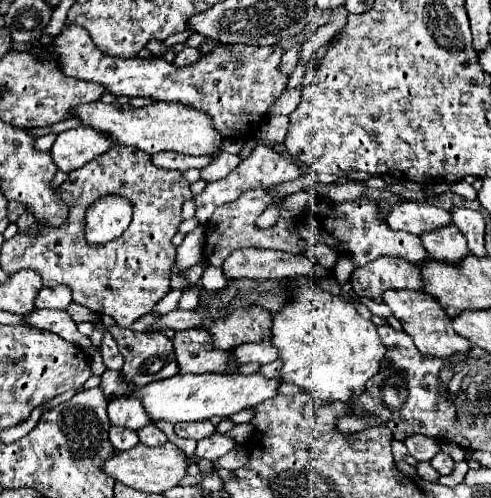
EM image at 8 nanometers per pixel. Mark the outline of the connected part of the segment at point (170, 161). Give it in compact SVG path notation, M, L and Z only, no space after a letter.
M153 154L151 162L159 168L169 168L169 170L189 170L189 168L205 168L209 162L213 160L213 156L187 156L187 154Z

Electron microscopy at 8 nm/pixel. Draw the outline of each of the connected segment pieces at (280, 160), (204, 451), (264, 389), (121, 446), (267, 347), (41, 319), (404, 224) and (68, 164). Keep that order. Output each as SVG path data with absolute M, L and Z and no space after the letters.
M259 144L259 146L255 146L255 150L251 152L249 158L245 158L235 170L231 170L229 176L221 178L221 180L217 180L217 182L209 182L209 184L205 186L205 190L203 190L199 196L195 196L197 220L199 220L201 224L205 224L205 222L211 218L211 214L213 214L213 210L215 210L217 206L223 206L223 204L227 204L227 202L237 200L243 192L247 192L247 190L251 190L251 188L271 188L271 186L279 186L279 184L285 184L285 182L299 180L299 178L303 178L303 176L305 176L305 172L303 172L295 162L291 162L291 160L287 160L285 156L281 156L279 152L275 152L275 150Z
M213 432L211 436L207 438L201 438L197 442L197 450L195 450L195 456L199 458L207 458L207 460L217 460L219 456L227 454L229 450L233 450L237 446L237 440L235 438L229 438L227 434L221 434L221 432Z
M107 370L101 378L101 390L107 400L115 398L139 398L145 412L155 422L193 422L213 416L229 418L243 408L255 408L257 404L277 396L277 378L263 378L261 374L175 374L163 382L151 382L147 386L133 386L119 370Z
M111 426L111 430L109 430L109 440L111 440L111 444L113 444L119 452L131 450L133 446L139 444L139 436L137 436L133 430L119 428L119 426Z
M265 336L259 344L243 344L233 350L237 362L247 364L247 362L257 362L257 364L269 364L271 360L277 358L277 348L271 344L271 338Z
M33 310L31 314L25 316L25 320L35 328L59 334L61 338L65 338L67 342L71 342L79 348L91 346L89 338L77 330L77 324L73 322L69 312L65 312L65 310L63 312L61 310Z
M403 202L397 204L387 216L387 224L391 230L405 230L411 234L421 234L429 230L437 230L451 224L451 212L437 208L425 202Z
M77 126L57 136L51 148L51 156L59 166L59 170L71 172L95 160L109 148L111 148L111 142L107 142L107 138L99 134L99 130L91 130L91 126Z

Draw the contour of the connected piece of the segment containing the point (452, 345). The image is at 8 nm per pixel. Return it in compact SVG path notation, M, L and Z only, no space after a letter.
M387 290L383 294L383 300L391 308L393 316L401 322L405 334L411 336L413 344L417 346L417 350L421 354L449 358L453 354L467 354L471 350L473 342L455 334L455 330L451 326L451 318L443 310L443 306L439 306L437 298L431 298L431 294L427 294L423 290L419 290L419 292L417 290Z

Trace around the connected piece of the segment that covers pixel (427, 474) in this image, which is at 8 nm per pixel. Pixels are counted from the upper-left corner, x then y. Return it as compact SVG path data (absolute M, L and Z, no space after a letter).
M429 462L417 464L417 472L419 472L419 476L421 476L423 480L427 480L427 482L439 482L439 472L437 472Z

